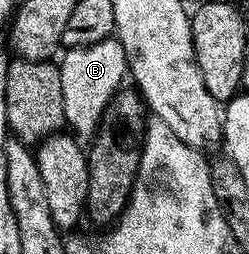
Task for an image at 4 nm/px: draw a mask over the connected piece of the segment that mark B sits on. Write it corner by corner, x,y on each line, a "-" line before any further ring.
111,36
96,44
75,46
67,49
65,53
61,55
62,62
57,63
60,72
60,92
64,92
65,125
79,139
90,140
102,124
102,115
105,114
106,107
123,85
122,77
127,77
124,48
117,37

